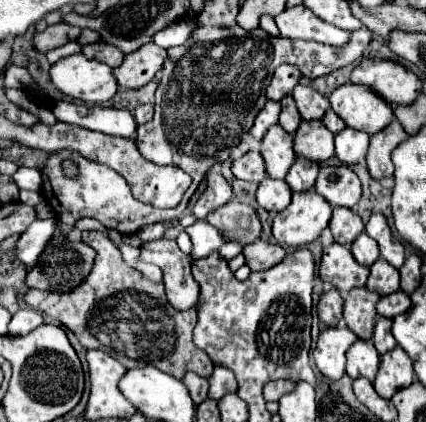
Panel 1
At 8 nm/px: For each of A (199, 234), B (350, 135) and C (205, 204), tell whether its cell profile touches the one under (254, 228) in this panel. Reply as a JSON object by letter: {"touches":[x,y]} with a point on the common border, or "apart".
{"A":{"touches":[216,228]},"B":"apart","C":{"touches":[217,208]}}

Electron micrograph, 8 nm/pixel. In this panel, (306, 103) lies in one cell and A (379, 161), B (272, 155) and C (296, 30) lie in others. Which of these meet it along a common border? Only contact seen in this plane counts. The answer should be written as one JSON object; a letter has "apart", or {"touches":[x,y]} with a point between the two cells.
{"A":"apart","B":"apart","C":"apart"}

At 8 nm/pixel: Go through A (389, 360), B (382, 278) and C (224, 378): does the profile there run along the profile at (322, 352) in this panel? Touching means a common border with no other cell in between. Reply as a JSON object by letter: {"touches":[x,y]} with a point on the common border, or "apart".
{"A":"apart","B":"apart","C":"apart"}

